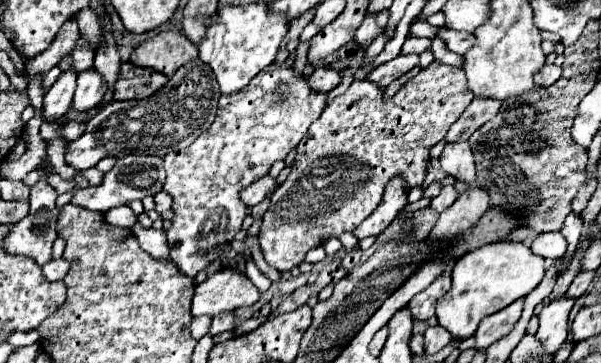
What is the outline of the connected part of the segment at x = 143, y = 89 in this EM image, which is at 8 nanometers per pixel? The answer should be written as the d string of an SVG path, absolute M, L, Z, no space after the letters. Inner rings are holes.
M127 62L121 66L119 78L115 82L113 98L115 100L141 100L155 94L165 82L167 82L165 74L153 68L141 68Z

